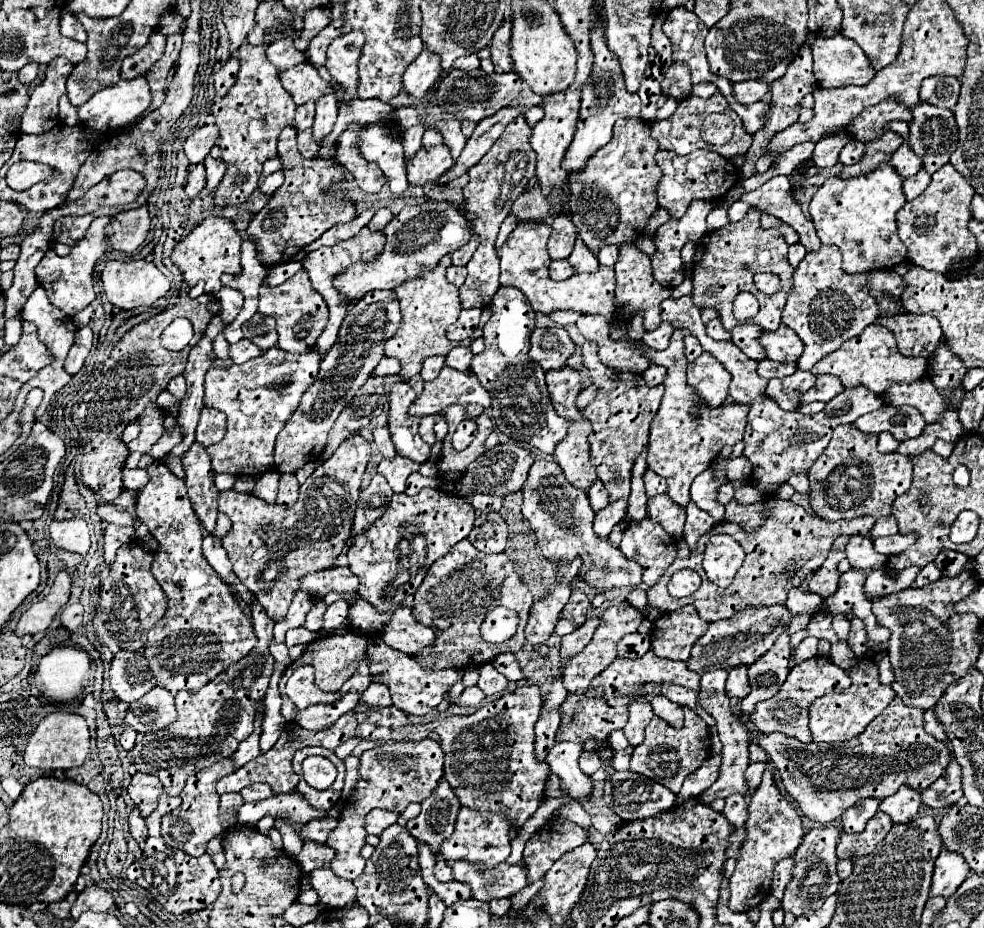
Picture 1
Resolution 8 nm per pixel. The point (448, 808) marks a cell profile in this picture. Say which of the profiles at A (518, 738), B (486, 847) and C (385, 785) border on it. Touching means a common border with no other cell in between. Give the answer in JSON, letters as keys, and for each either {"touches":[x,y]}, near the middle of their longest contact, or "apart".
{"A":{"touches":[453,791]},"B":{"touches":[452,832]},"C":{"touches":[433,791]}}

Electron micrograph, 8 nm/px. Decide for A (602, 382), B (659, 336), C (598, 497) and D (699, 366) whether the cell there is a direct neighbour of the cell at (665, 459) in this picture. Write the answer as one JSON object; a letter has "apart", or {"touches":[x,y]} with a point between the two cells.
{"A":{"touches":[655,415]},"B":{"touches":[650,348]},"C":"apart","D":{"touches":[697,391]}}

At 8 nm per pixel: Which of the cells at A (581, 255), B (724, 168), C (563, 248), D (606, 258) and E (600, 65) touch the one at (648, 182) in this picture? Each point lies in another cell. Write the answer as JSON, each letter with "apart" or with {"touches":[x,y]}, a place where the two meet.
{"A":{"touches":[585,244]},"B":{"touches":[659,179]},"C":{"touches":[572,222]},"D":{"touches":[607,244]},"E":{"touches":[605,144]}}

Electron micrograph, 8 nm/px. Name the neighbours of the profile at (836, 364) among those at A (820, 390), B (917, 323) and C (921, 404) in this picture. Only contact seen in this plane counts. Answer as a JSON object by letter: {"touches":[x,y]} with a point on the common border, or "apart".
{"A":{"touches":[835,376]},"B":{"touches":[896,343]},"C":{"touches":[904,383]}}

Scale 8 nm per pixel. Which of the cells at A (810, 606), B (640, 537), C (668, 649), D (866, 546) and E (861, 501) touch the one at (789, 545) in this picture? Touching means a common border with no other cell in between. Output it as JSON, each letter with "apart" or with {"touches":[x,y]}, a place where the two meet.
{"A":{"touches":[792,588]},"B":{"touches":[669,565]},"C":{"touches":[693,608]},"D":{"touches":[859,535]},"E":{"touches":[843,519]}}

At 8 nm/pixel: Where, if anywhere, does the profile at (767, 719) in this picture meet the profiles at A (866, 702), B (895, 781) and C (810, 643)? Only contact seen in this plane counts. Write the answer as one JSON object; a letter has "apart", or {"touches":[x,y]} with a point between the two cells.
{"A":{"touches":[821,697]},"B":{"touches":[785,736]},"C":{"touches":[806,660]}}

